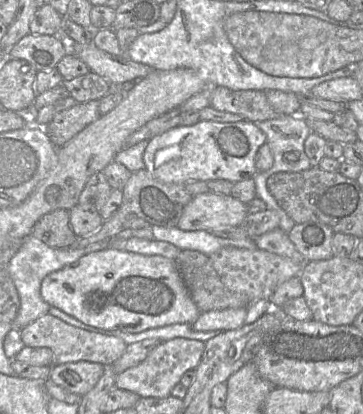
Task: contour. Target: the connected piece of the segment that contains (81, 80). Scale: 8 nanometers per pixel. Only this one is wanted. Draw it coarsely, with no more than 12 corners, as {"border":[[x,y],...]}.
{"border":[[89,71],[62,85],[77,103],[99,101],[110,83]]}

